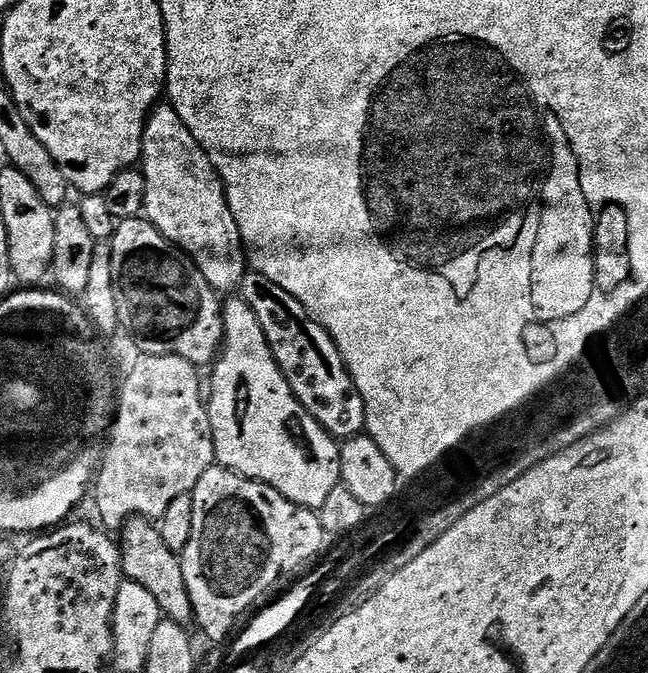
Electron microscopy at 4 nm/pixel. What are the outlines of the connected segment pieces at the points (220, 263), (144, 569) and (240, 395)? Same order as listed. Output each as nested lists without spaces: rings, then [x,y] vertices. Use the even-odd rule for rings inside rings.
[[[161,102],[144,123],[142,171],[146,178],[143,215],[160,233],[198,266],[217,294],[232,294],[244,281],[246,253],[238,222],[230,214],[226,190],[214,162],[186,130],[172,105]]]
[[[134,516],[131,520],[126,521],[123,528],[119,529],[118,543],[120,546],[120,566],[123,575],[127,579],[138,582],[138,586],[146,586],[146,590],[150,590],[150,594],[154,594],[154,598],[158,598],[160,611],[166,614],[167,619],[185,626],[191,625],[194,620],[192,603],[190,602],[190,594],[186,590],[186,578],[182,574],[180,556],[172,552],[170,546],[166,546],[166,542],[162,542],[162,534],[159,527],[153,521],[145,520],[143,516]]]
[[[228,298],[223,301],[222,311],[224,342],[211,369],[212,397],[209,395],[206,400],[216,464],[278,490],[278,494],[298,506],[319,510],[330,492],[340,484],[340,444],[305,410],[302,402],[294,398],[294,390],[290,390],[290,382],[286,382],[274,358],[266,334],[262,334],[262,322],[258,322],[254,310],[250,310],[245,300]]]

